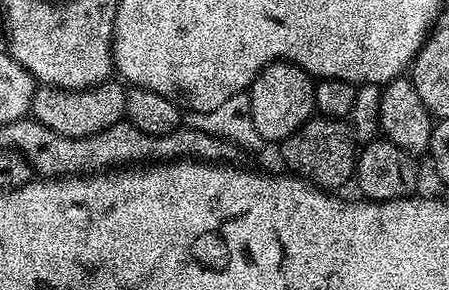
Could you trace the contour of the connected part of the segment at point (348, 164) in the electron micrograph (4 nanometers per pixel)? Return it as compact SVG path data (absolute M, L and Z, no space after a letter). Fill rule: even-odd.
M314 116L304 124L290 138L280 143L279 150L285 157L296 177L305 179L313 186L320 186L326 192L337 192L345 181L354 177L357 168L359 142L353 139L353 130L348 121L339 118L322 118Z

